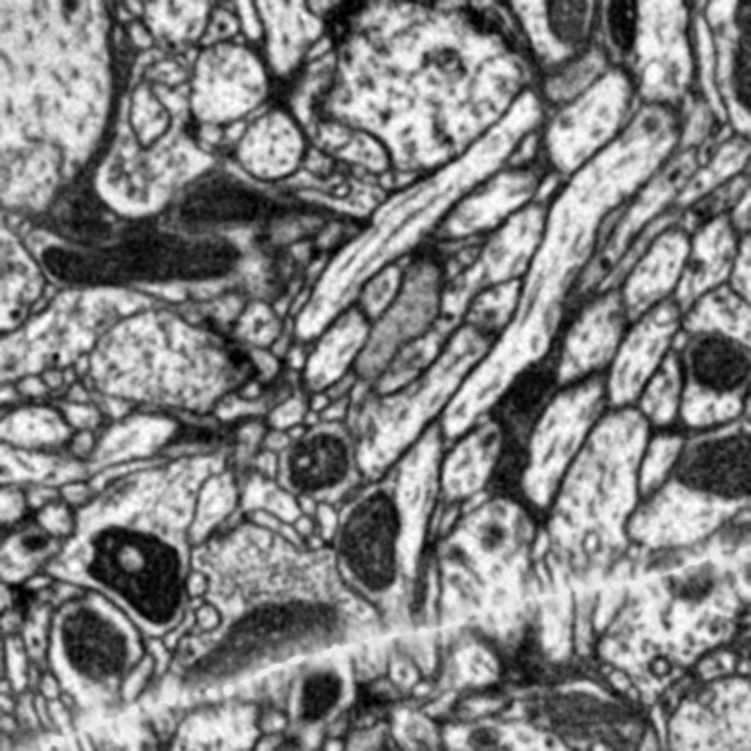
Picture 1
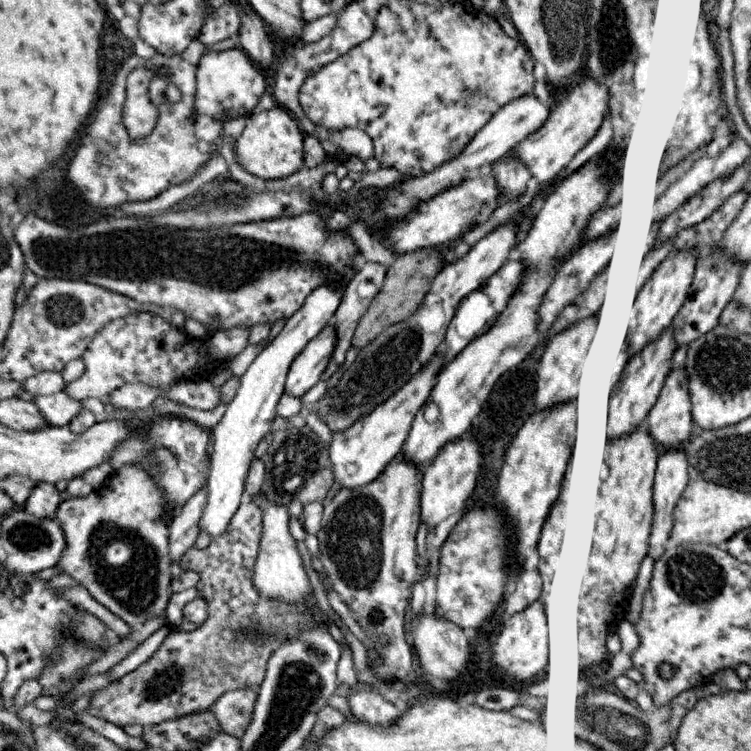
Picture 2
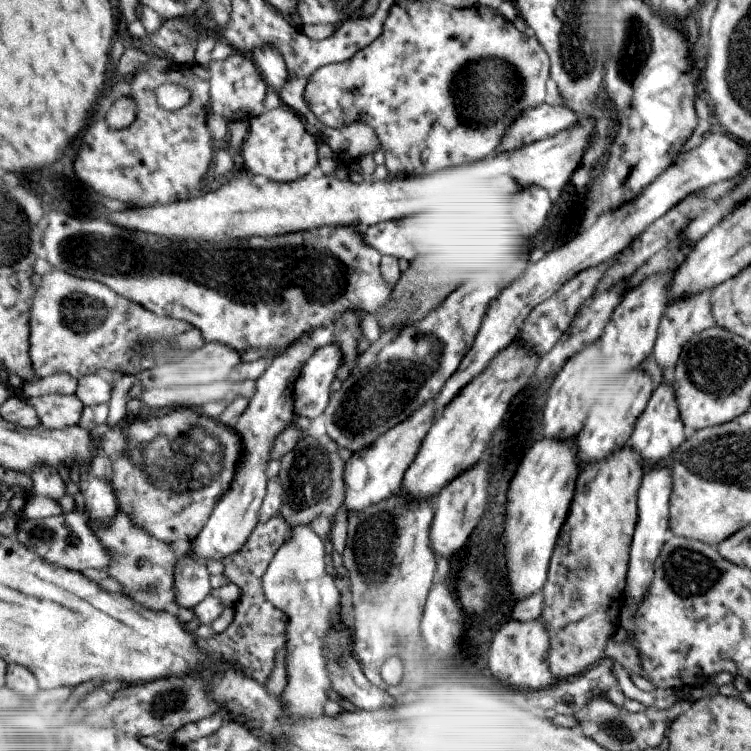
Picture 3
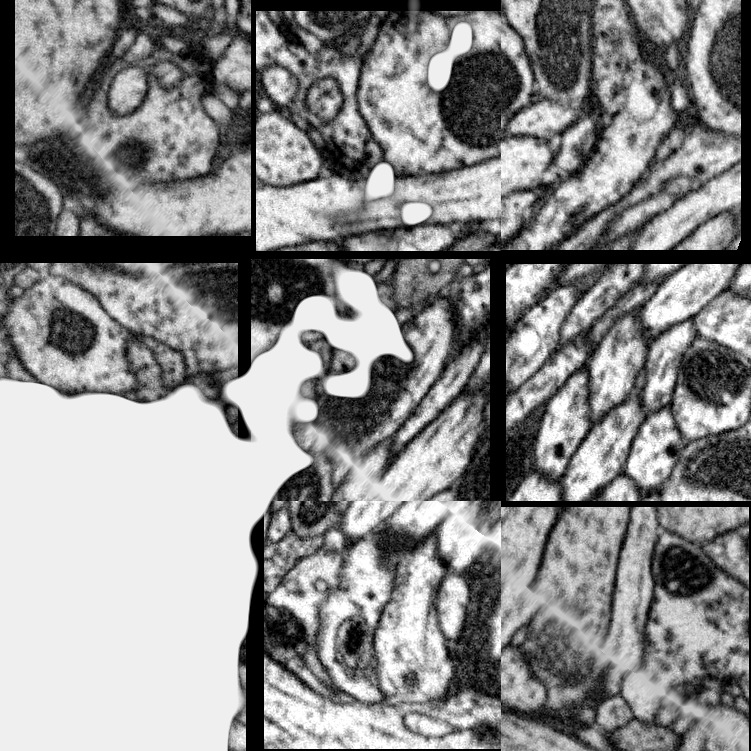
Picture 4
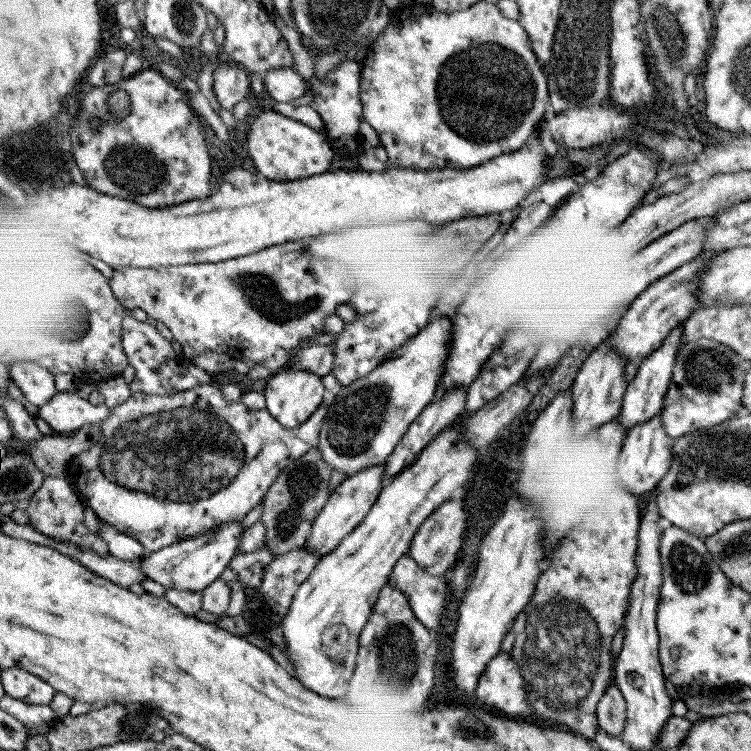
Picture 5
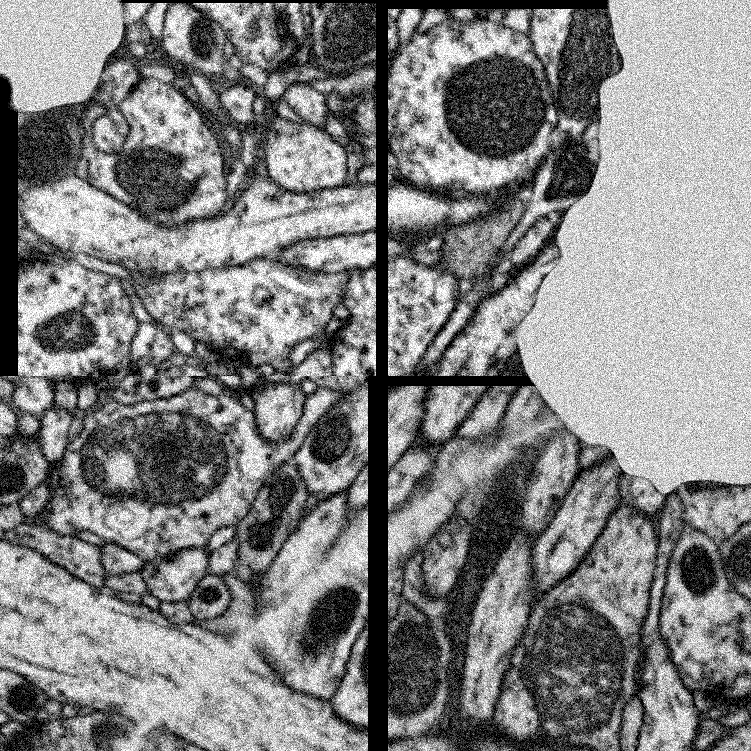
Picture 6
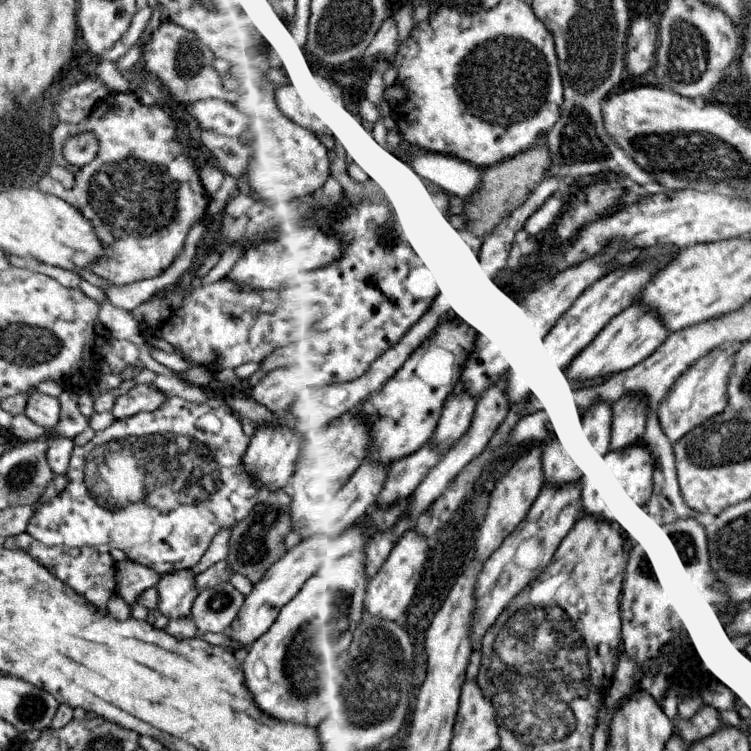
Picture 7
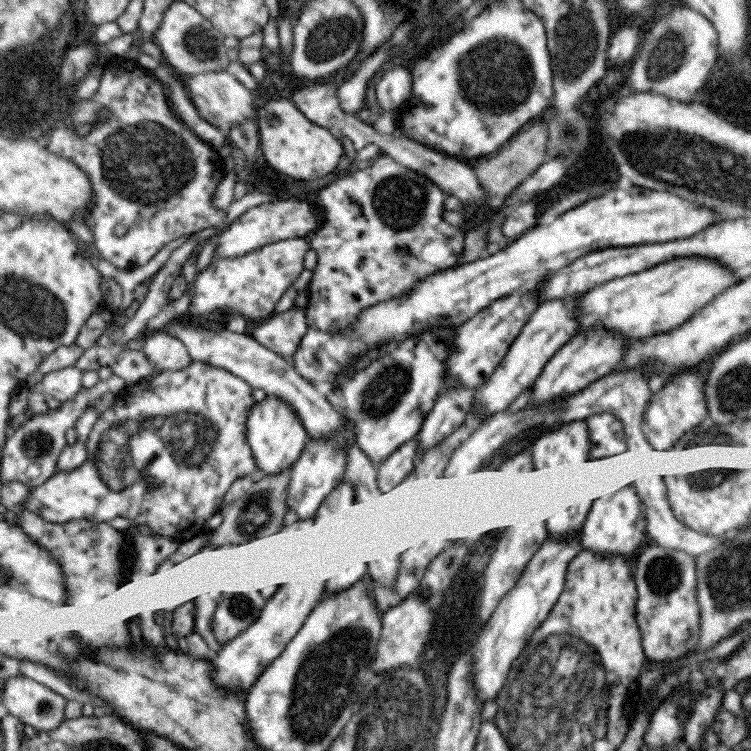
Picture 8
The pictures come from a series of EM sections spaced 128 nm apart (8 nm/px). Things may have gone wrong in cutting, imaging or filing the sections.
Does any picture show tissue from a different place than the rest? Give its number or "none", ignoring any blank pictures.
none

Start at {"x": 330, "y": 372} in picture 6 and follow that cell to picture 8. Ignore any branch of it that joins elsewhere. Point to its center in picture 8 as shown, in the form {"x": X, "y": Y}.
{"x": 285, "y": 333}

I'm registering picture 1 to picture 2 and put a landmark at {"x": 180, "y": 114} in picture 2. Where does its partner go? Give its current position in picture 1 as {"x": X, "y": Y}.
{"x": 185, "y": 117}

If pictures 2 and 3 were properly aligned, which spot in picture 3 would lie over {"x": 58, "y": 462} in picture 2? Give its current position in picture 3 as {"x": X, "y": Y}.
{"x": 67, "y": 463}

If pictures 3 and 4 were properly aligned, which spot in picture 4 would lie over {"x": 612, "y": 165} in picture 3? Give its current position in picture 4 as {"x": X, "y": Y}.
{"x": 596, "y": 160}

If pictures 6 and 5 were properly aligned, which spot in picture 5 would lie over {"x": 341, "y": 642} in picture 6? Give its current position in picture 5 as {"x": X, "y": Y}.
{"x": 343, "y": 647}

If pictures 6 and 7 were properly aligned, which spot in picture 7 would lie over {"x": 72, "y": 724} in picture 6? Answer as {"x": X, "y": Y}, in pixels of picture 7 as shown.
{"x": 78, "y": 732}

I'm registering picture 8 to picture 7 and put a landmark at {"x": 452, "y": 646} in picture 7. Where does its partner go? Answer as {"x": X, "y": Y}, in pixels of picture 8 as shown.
{"x": 476, "y": 678}

